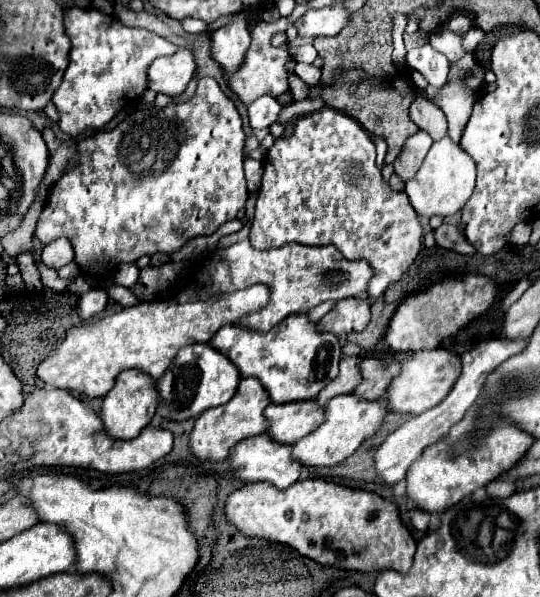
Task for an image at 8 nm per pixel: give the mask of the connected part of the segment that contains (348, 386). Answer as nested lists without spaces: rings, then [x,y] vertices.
[[[351,356],[351,358],[343,358],[339,362],[339,376],[329,382],[317,396],[315,396],[315,404],[317,406],[325,406],[331,398],[341,396],[341,394],[351,394],[351,390],[359,384],[359,358]]]

